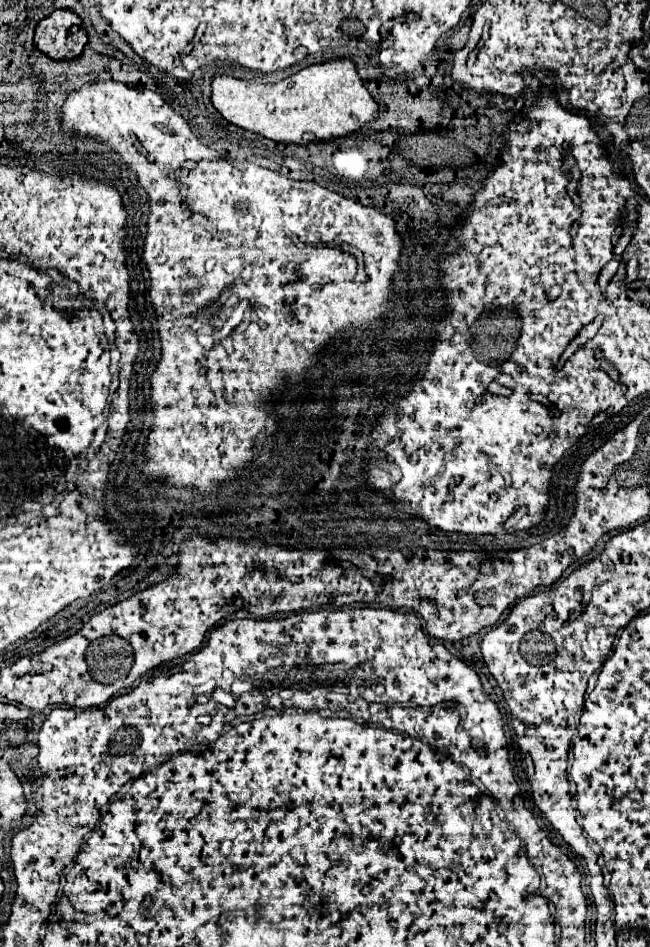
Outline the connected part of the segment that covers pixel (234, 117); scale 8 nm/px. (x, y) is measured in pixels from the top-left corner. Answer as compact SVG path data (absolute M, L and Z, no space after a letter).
M335 59L335 61L325 61L319 65L311 65L283 81L277 83L247 83L241 79L235 79L231 75L215 75L213 83L213 107L233 125L255 131L267 139L279 141L279 143L307 143L311 141L311 135L315 141L325 141L331 137L343 137L353 131L357 131L361 125L373 121L377 117L379 105L375 99L369 95L363 79L359 77L355 63L351 59Z

